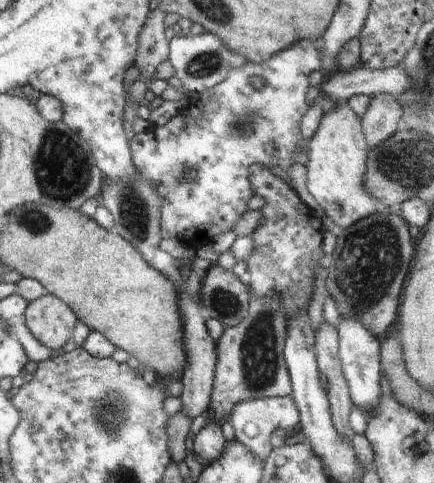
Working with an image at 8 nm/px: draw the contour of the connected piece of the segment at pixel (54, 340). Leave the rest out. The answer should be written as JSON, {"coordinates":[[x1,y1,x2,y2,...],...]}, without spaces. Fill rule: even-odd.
{"coordinates":[[46,292,44,296,28,302,24,318,32,336,48,347,50,352,71,346,78,318,57,296]]}

